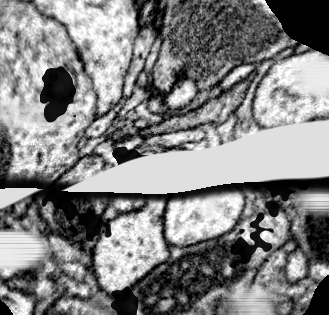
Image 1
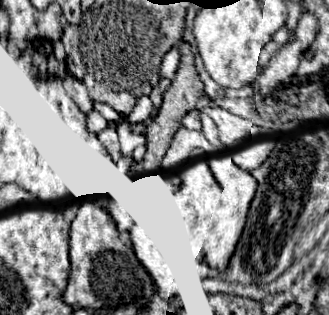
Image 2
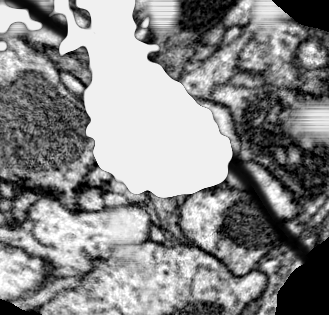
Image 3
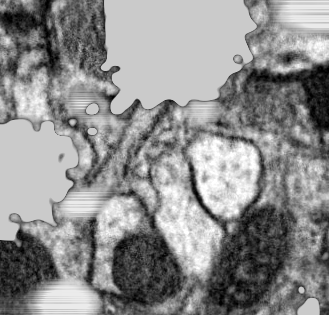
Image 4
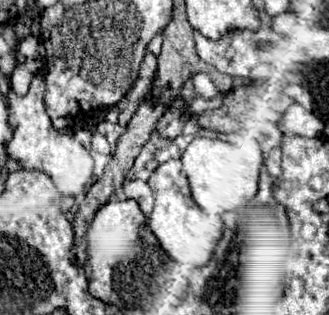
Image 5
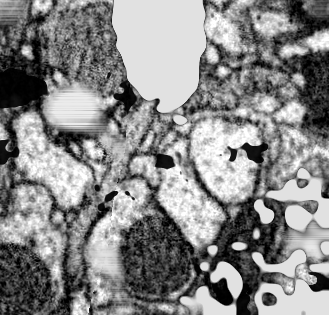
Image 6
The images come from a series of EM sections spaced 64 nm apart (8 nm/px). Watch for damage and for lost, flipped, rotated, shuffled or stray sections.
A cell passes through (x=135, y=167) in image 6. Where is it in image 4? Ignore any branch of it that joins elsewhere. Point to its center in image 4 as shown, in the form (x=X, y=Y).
(x=143, y=188)

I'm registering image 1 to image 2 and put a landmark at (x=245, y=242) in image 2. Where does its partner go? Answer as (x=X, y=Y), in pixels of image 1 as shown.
(x=138, y=283)

